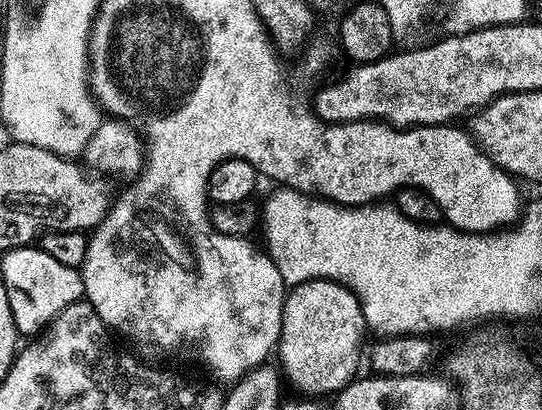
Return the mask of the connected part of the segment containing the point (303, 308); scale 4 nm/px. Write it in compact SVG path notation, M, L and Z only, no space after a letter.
M308 280L286 291L281 339L275 352L281 355L284 375L305 391L302 393L336 394L358 375L357 367L363 364L361 339L364 336L367 336L365 319L355 293L335 280Z

